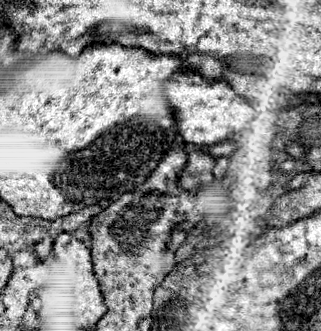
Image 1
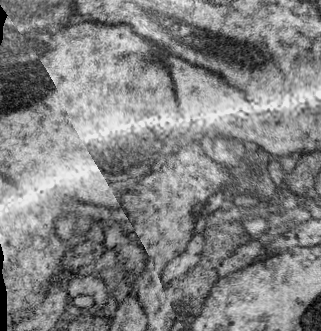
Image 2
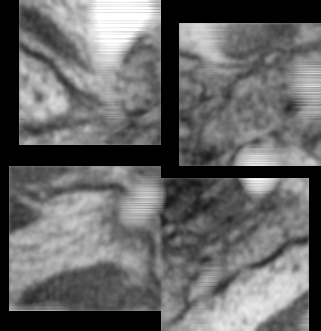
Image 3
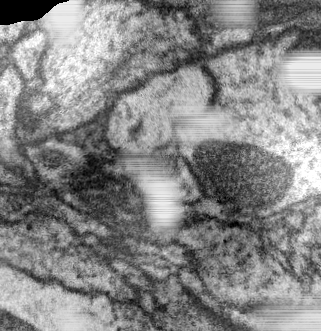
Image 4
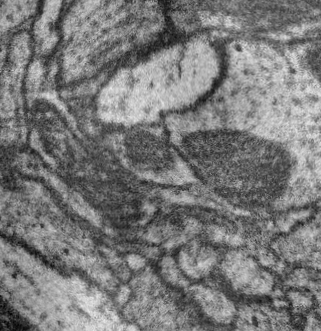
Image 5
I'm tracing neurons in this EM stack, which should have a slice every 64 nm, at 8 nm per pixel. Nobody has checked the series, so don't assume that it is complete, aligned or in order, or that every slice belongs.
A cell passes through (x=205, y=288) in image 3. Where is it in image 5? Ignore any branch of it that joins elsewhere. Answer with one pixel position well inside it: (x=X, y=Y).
(x=123, y=294)

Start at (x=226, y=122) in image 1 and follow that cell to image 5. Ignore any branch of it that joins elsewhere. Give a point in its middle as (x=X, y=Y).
(x=127, y=95)

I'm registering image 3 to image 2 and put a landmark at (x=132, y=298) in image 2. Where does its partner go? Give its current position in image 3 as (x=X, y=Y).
(x=225, y=145)

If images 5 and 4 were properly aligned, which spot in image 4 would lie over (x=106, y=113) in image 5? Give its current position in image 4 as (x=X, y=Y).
(x=127, y=140)

